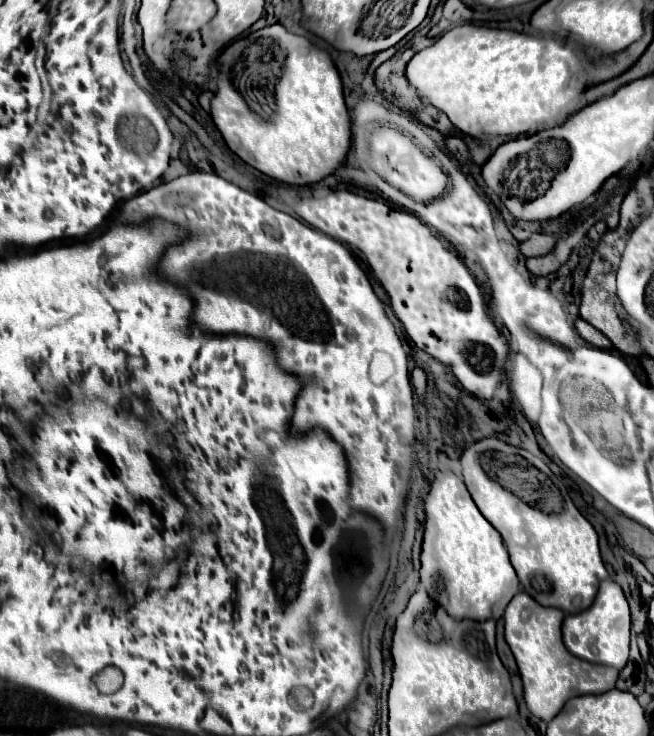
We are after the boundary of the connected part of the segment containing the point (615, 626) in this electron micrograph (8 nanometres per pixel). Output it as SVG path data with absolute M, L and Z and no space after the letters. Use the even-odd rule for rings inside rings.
M603 580L595 602L573 616L567 616L563 622L563 642L571 654L587 662L605 664L621 670L629 660L629 640L631 640L631 614L627 598L621 586L613 580Z

